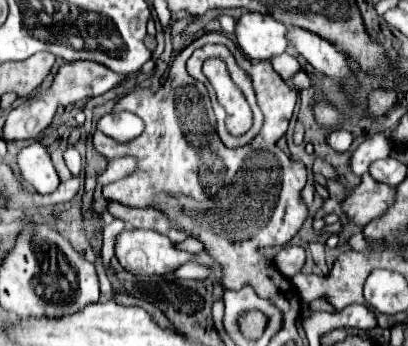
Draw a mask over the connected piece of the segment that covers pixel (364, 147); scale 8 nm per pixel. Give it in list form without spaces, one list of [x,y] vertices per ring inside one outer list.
[[[376,133],[374,137],[360,143],[358,149],[350,155],[350,167],[356,175],[364,175],[372,161],[388,157],[390,151],[392,151],[392,147],[390,147],[388,137],[384,137],[382,133]]]

